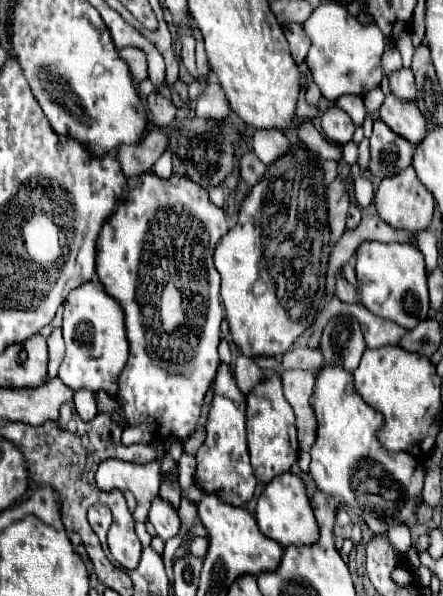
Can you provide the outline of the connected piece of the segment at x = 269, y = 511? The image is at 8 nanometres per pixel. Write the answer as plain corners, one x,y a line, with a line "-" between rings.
282,473
280,477
274,477
264,487
264,493
258,497
258,505
256,505
256,521
258,521
260,531
266,537
278,541
282,547
312,545
312,541
316,541
316,537
320,537
320,529
316,525
304,481
292,473

